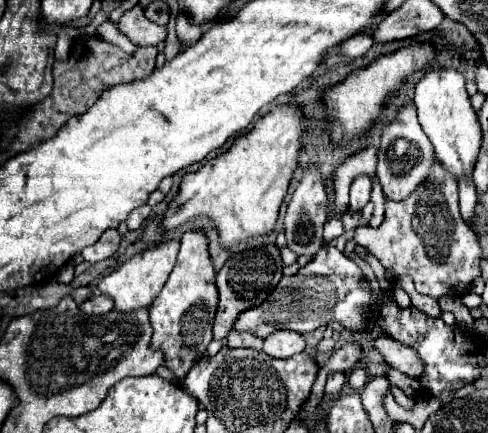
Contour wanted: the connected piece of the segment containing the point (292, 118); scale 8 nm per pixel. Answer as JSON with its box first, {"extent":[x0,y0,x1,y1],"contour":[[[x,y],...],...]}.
{"extent":[160,104,308,248],"contour":[[[282,104],[270,110],[248,134],[238,136],[224,154],[208,160],[200,170],[182,176],[180,190],[168,204],[160,232],[172,232],[198,216],[208,216],[222,248],[234,248],[248,238],[272,234],[290,180],[298,170],[306,134],[308,118],[300,104]]]}

